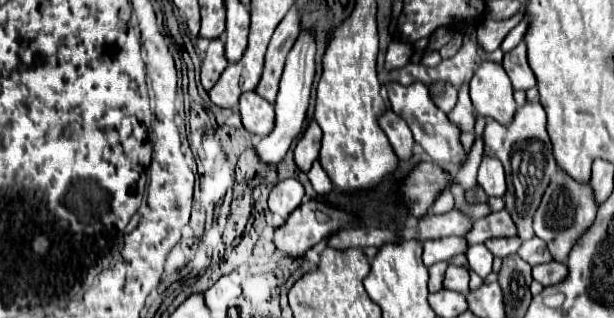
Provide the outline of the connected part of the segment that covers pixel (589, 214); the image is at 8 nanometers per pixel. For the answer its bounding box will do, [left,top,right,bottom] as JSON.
[534,170,596,262]

